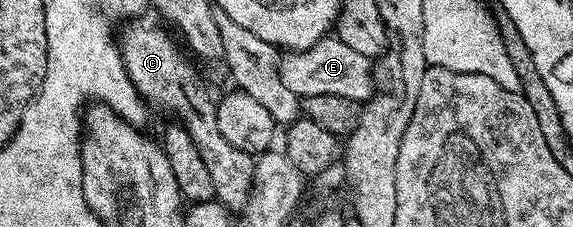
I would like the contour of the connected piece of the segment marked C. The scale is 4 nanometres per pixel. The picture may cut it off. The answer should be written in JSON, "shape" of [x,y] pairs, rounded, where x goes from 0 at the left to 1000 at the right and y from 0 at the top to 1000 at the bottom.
{"shape":[[[244,84],[232,88],[206,145],[213,278],[220,295],[220,330],[227,330],[227,366],[234,366],[260,485],[295,498],[300,511],[295,520],[321,551],[332,586],[332,612],[339,612],[373,806],[375,881],[386,885],[400,930],[424,921],[440,837],[447,692],[405,630],[394,630],[387,577],[380,577],[377,445],[363,414],[347,313],[314,238],[316,203],[307,203],[276,115],[250,110],[248,97]]]}

